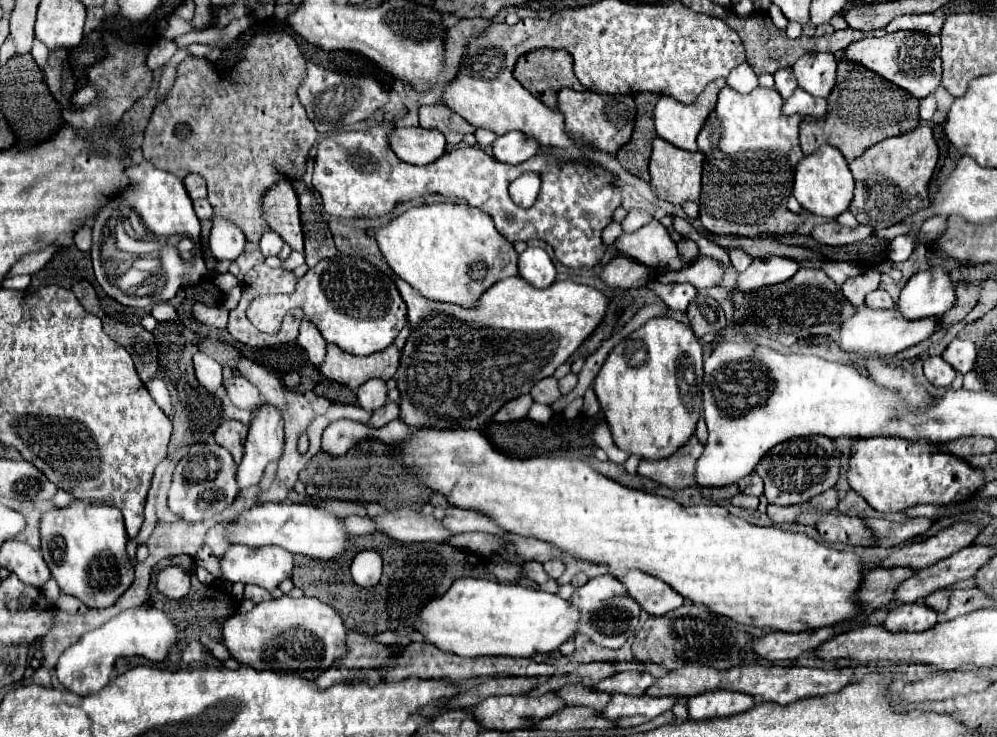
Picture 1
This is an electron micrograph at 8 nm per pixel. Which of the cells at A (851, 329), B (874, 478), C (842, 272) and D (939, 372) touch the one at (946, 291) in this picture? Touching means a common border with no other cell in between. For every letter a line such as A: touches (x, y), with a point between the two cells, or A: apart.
A: touches (914, 320)
B: apart
C: apart
D: apart

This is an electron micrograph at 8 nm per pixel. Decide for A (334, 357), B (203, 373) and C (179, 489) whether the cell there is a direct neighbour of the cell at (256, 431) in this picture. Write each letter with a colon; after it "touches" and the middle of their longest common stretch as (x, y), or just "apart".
A: apart
B: apart
C: touches (236, 478)

